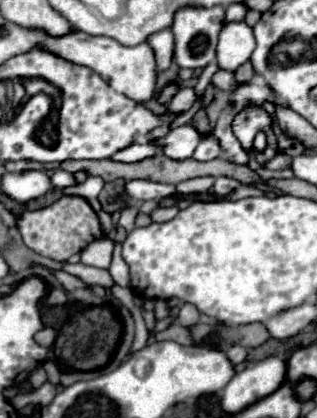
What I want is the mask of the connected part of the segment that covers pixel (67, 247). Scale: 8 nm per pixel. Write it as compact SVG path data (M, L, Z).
M62 196L48 208L22 212L20 216L16 216L16 230L30 250L58 262L68 260L72 254L80 254L90 242L104 238L98 214L88 204L88 200L80 196Z

